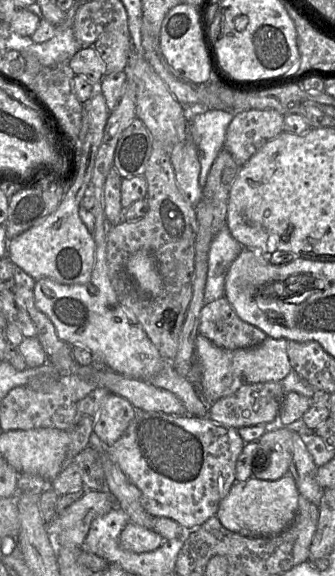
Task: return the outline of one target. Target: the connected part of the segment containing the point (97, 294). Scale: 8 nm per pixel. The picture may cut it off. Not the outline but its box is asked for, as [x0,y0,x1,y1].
[33,79,171,381]

